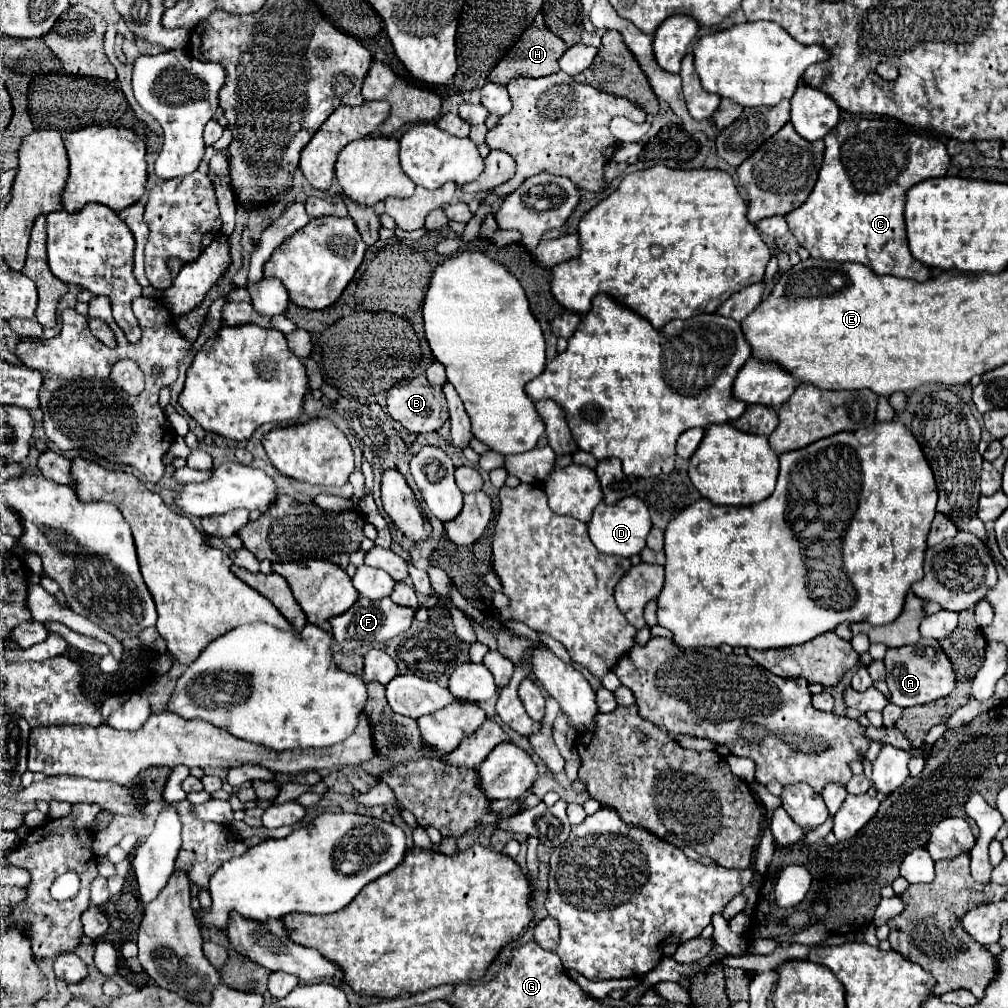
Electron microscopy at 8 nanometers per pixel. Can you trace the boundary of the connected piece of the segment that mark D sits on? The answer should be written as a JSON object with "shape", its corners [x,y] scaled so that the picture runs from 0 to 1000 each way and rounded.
{"shape":[[[619,493],[609,501],[595,499],[589,505],[589,513],[583,519],[583,529],[591,545],[611,553],[627,553],[635,549],[641,543],[641,531],[645,529],[645,525],[647,525],[647,517],[645,517],[643,503],[633,493]]]}

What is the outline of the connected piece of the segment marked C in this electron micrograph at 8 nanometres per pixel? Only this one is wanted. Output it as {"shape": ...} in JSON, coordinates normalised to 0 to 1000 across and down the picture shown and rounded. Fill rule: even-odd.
{"shape":[[[839,118],[833,120],[817,136],[819,150],[812,180],[802,197],[780,213],[784,229],[792,241],[804,249],[808,257],[821,259],[849,259],[863,265],[869,273],[887,273],[895,277],[919,279],[923,267],[911,261],[899,247],[899,233],[895,223],[895,199],[901,186],[923,178],[937,176],[942,166],[938,144],[925,136],[907,132],[901,124],[885,118]]]}

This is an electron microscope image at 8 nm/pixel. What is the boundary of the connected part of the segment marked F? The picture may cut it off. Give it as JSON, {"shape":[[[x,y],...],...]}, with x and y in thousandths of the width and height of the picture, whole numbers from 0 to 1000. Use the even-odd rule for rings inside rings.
{"shape":[[[357,592],[353,596],[353,600],[345,604],[343,610],[327,614],[329,630],[331,630],[331,636],[335,638],[335,642],[341,648],[345,648],[345,646],[351,646],[365,638],[381,638],[381,636],[393,632],[395,628],[405,626],[409,620],[411,608],[413,608],[413,604],[403,604],[403,602],[391,600],[389,594],[385,594],[385,592],[379,596],[363,596],[363,592]]]}

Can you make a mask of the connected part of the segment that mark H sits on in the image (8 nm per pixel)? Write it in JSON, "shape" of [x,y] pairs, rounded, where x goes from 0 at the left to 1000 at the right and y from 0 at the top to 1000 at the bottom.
{"shape":[[[534,13],[530,17],[528,25],[518,33],[518,37],[514,39],[514,43],[510,47],[506,47],[506,51],[498,57],[498,61],[488,68],[488,72],[484,74],[484,80],[502,84],[510,76],[538,76],[538,74],[554,72],[556,70],[554,59],[560,55],[562,49],[563,49],[563,45],[542,27],[540,15]]]}

